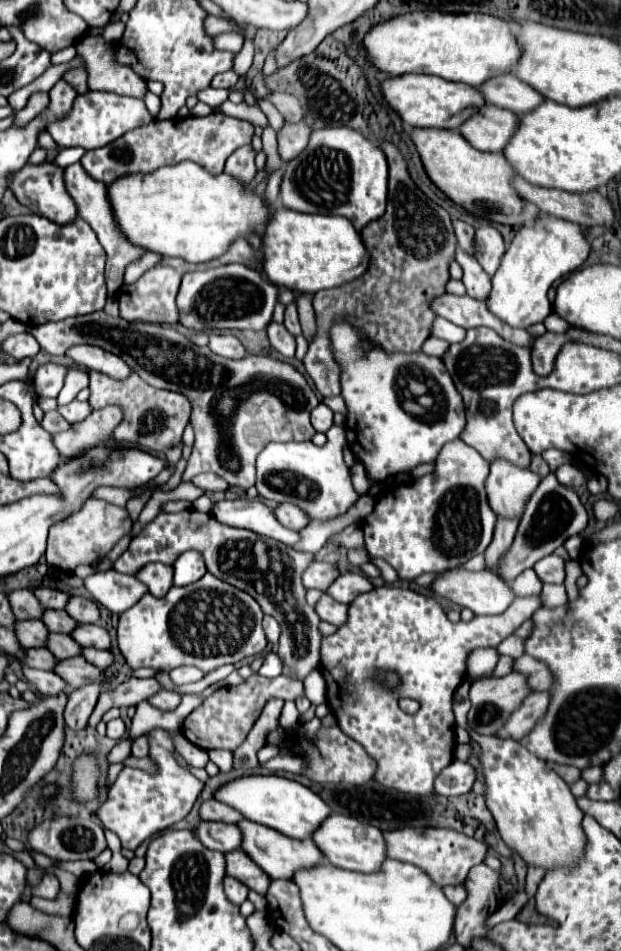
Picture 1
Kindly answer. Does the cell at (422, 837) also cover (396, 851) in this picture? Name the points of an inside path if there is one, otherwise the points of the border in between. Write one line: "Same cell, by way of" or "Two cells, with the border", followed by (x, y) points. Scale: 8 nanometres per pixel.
Same cell, by way of (406, 841)

